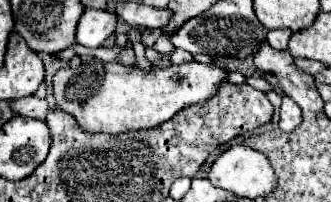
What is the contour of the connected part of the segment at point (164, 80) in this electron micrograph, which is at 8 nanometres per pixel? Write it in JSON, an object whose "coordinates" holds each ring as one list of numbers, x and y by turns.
{"coordinates":[[92,60,74,70,58,70,52,78,52,92,56,106,68,112,80,124,80,128,84,128,84,132,116,136,122,132,148,130,164,124,184,106,210,98,222,80,226,80,224,68,200,62,142,72,138,66]]}

